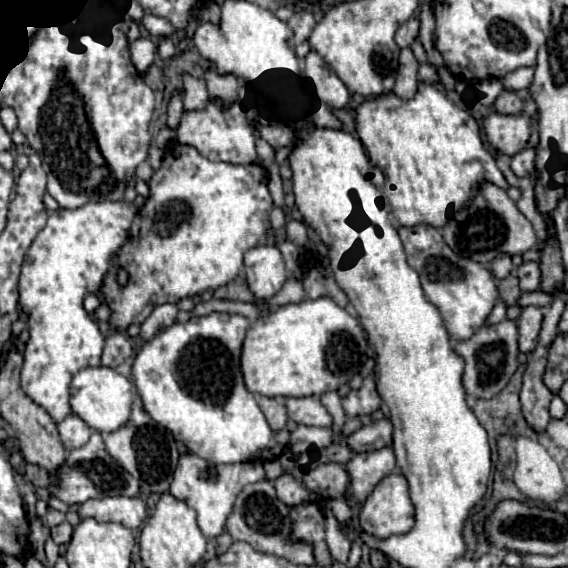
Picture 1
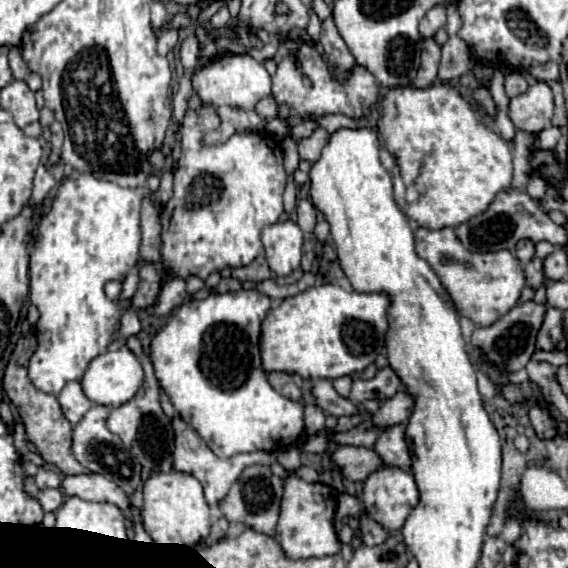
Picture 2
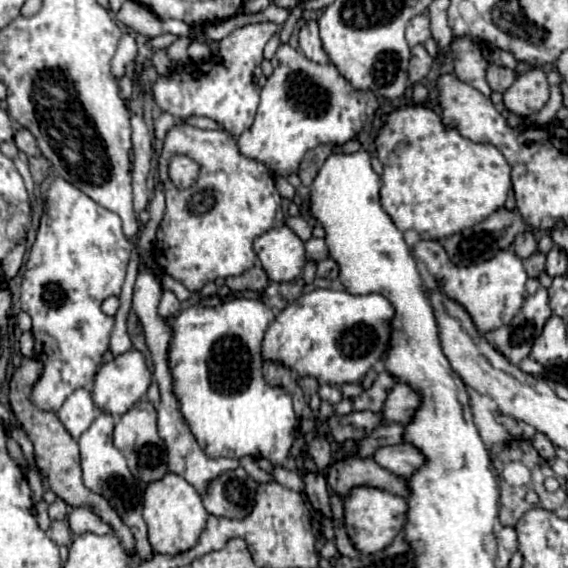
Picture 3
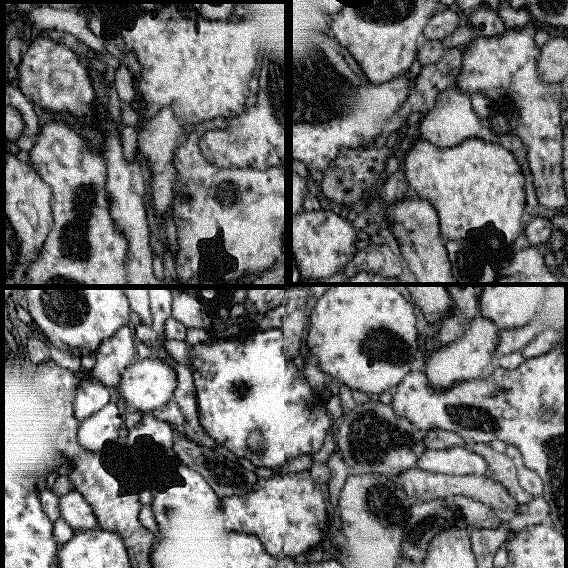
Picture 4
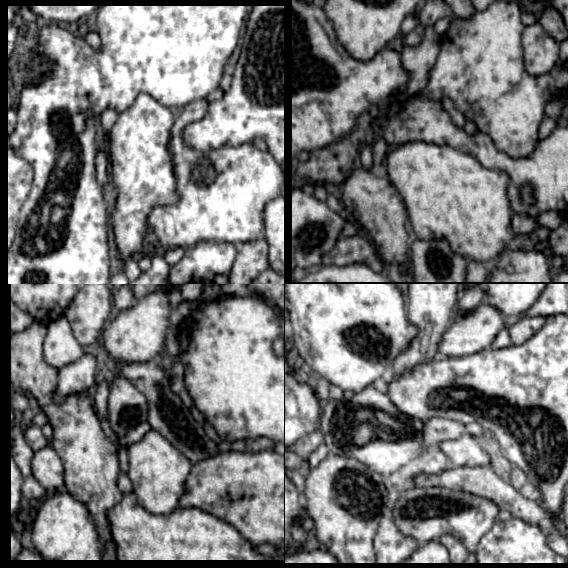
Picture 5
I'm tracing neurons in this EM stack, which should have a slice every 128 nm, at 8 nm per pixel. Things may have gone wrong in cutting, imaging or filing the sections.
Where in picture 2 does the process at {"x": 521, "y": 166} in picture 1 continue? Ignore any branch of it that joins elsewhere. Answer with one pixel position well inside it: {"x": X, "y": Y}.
{"x": 548, "y": 139}

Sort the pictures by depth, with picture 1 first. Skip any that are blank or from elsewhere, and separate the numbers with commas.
1, 2, 3, 4, 5

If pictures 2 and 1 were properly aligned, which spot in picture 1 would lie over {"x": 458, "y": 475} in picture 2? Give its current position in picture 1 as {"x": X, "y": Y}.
{"x": 452, "y": 486}

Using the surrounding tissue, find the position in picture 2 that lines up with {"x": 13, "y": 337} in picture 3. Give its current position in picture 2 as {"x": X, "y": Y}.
{"x": 20, "y": 322}

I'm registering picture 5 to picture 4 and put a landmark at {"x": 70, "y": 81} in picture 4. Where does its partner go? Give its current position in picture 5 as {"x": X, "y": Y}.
{"x": 53, "y": 69}

